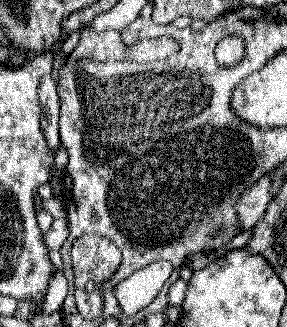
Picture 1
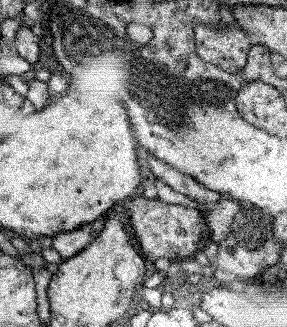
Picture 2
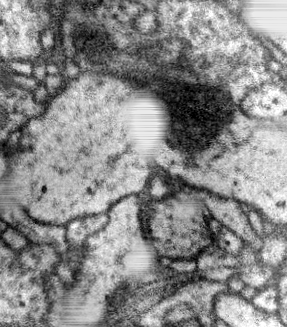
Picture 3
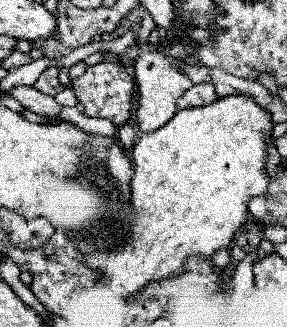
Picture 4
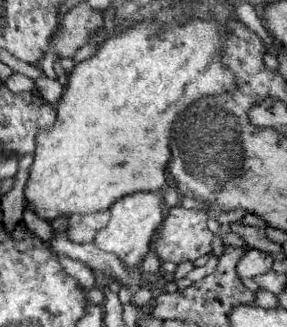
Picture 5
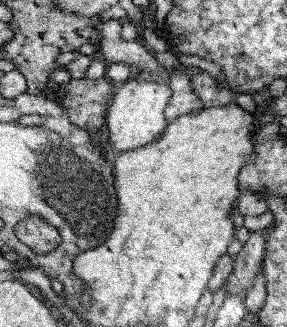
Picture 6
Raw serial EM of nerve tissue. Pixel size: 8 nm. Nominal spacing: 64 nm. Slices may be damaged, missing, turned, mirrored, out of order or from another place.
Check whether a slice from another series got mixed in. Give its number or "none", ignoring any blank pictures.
1

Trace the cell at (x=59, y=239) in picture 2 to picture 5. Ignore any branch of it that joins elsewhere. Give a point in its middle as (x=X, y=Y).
(x=83, y=228)

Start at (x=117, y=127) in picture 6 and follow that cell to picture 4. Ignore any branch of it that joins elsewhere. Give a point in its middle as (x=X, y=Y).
(x=158, y=85)

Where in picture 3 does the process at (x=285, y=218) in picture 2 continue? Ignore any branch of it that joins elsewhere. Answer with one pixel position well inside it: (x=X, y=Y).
(x=275, y=250)

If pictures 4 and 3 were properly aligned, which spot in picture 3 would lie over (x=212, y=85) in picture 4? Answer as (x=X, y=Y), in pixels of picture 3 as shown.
(x=70, y=234)

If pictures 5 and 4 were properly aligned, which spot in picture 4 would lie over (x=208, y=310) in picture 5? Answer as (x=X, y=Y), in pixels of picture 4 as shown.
(x=67, y=20)

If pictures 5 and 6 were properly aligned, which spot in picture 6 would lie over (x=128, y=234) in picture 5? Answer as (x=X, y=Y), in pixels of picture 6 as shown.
(x=142, y=96)

